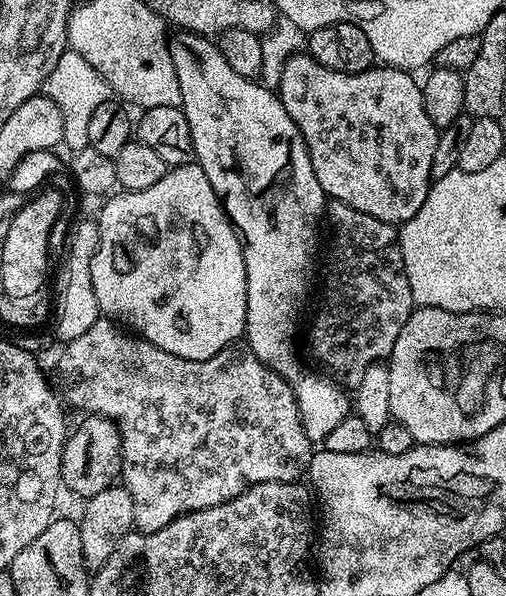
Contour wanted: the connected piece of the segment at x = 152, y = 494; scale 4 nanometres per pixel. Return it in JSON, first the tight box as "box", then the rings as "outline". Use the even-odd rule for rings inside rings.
{"box":[57,319,315,533],"outline":[[[102,319],[95,323],[95,327],[90,327],[83,335],[79,335],[79,339],[71,339],[62,349],[65,350],[62,351],[61,358],[57,361],[57,369],[61,372],[59,389],[64,400],[70,406],[73,404],[75,408],[82,409],[80,411],[82,414],[106,417],[117,424],[117,430],[121,436],[121,476],[119,481],[131,495],[131,503],[135,509],[133,524],[140,532],[154,533],[167,527],[167,523],[179,519],[185,513],[203,511],[207,507],[227,503],[231,499],[235,499],[235,495],[247,491],[253,485],[272,481],[300,482],[308,474],[309,461],[313,458],[315,449],[307,439],[307,431],[303,431],[303,423],[293,388],[279,374],[266,367],[248,347],[230,347],[219,351],[219,355],[211,355],[211,359],[202,361],[179,359],[179,355],[171,355],[171,351],[163,351],[163,347],[155,347],[155,343],[146,341],[143,337],[130,335],[120,324],[109,319]]]}

